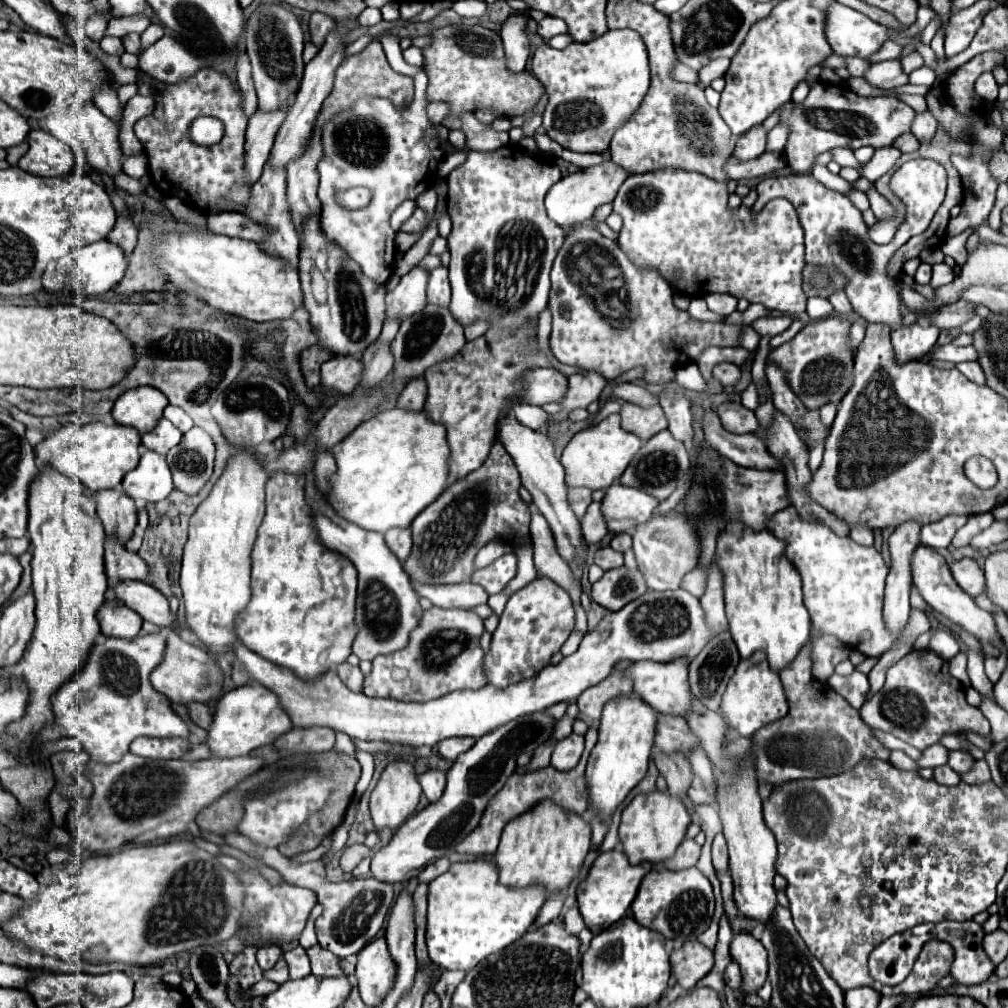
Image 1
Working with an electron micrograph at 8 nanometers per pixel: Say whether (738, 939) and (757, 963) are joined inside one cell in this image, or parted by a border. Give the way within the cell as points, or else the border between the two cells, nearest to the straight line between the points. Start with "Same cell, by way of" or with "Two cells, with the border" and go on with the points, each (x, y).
Same cell, by way of (754, 956)

